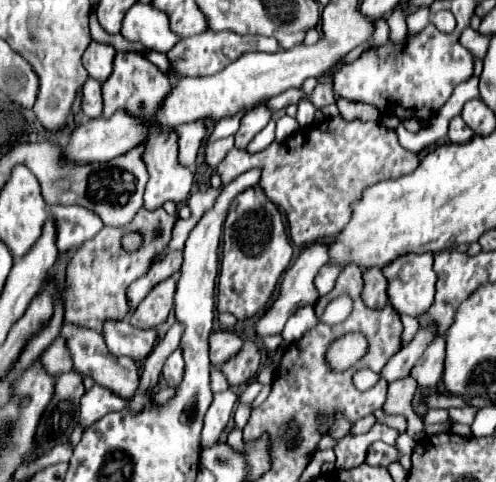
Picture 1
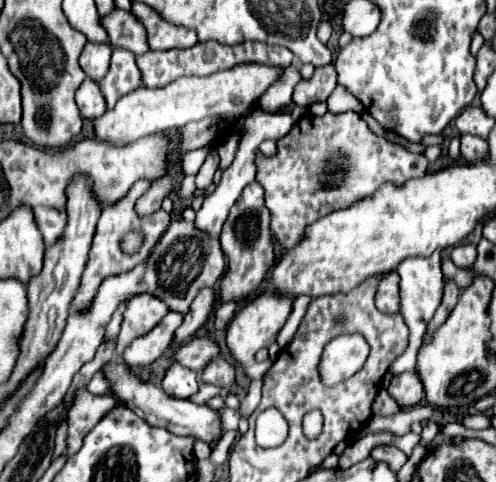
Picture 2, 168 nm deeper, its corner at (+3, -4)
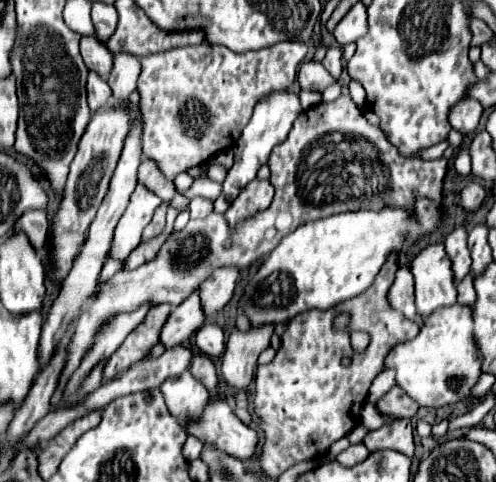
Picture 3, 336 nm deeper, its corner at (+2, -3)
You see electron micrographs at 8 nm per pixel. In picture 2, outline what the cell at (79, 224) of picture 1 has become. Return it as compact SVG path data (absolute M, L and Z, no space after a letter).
M34 208L34 214L40 226L40 232L44 236L44 244L50 248L52 244L56 244L56 240L60 240L64 232L64 224L68 224L66 212L54 210L54 208Z

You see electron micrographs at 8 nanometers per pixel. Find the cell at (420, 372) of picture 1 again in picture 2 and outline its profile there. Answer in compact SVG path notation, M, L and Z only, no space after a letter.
M410 370L410 372L402 372L400 376L394 376L388 386L388 392L402 408L408 408L424 398L422 388L424 386L420 384L420 376L416 376L416 372Z

